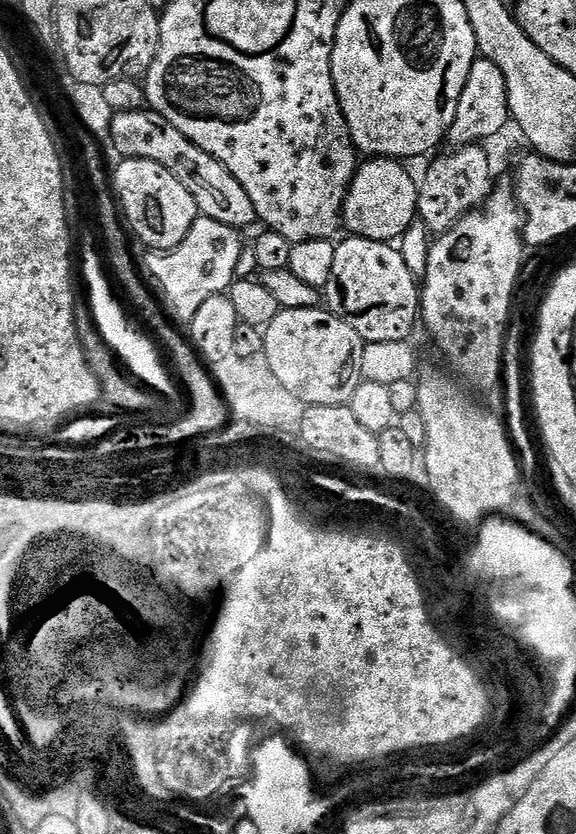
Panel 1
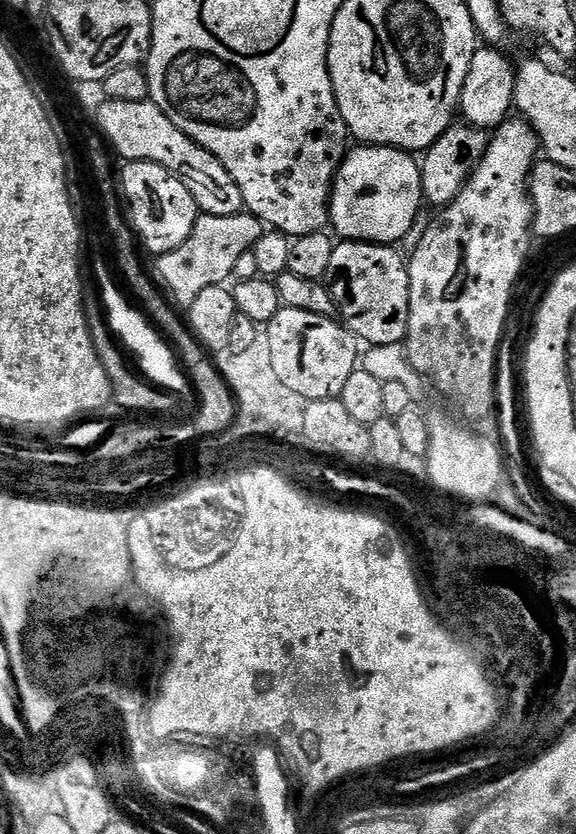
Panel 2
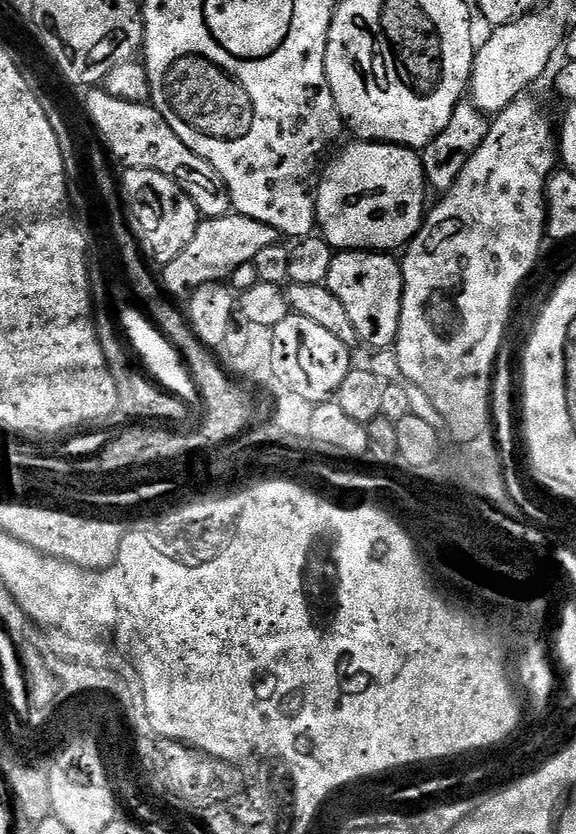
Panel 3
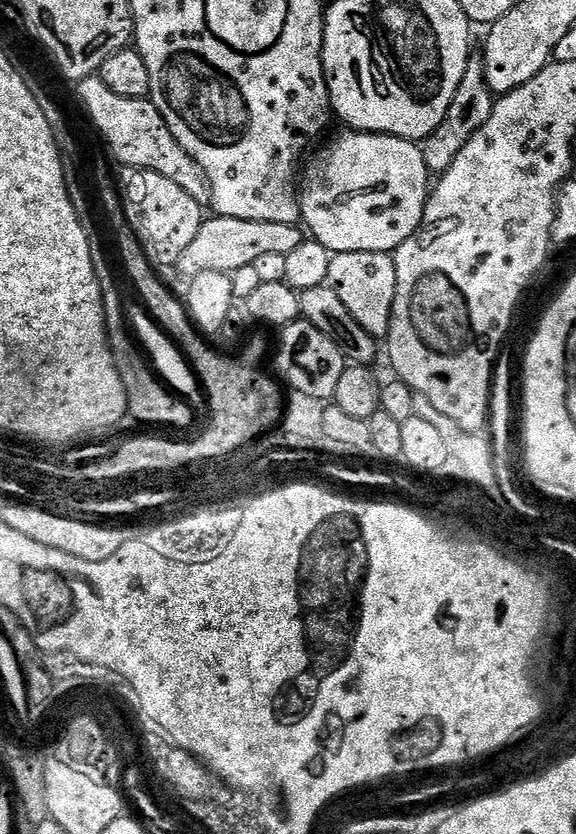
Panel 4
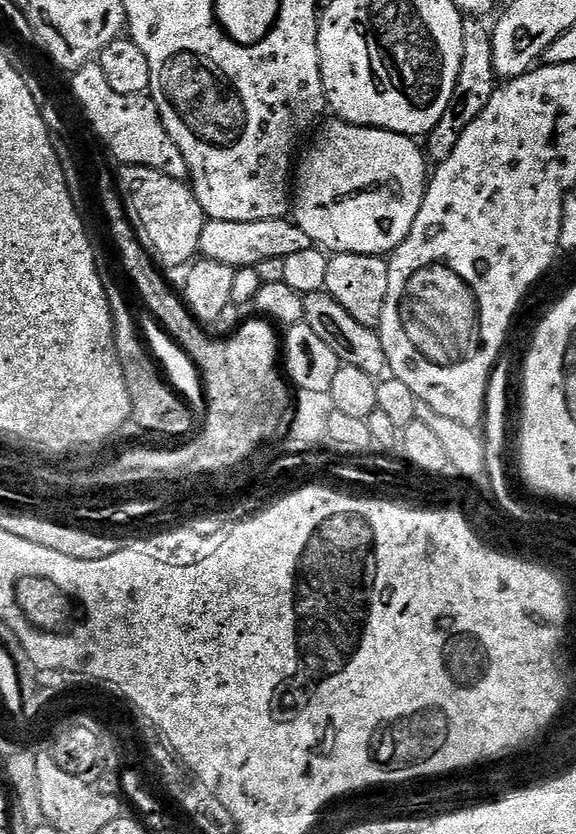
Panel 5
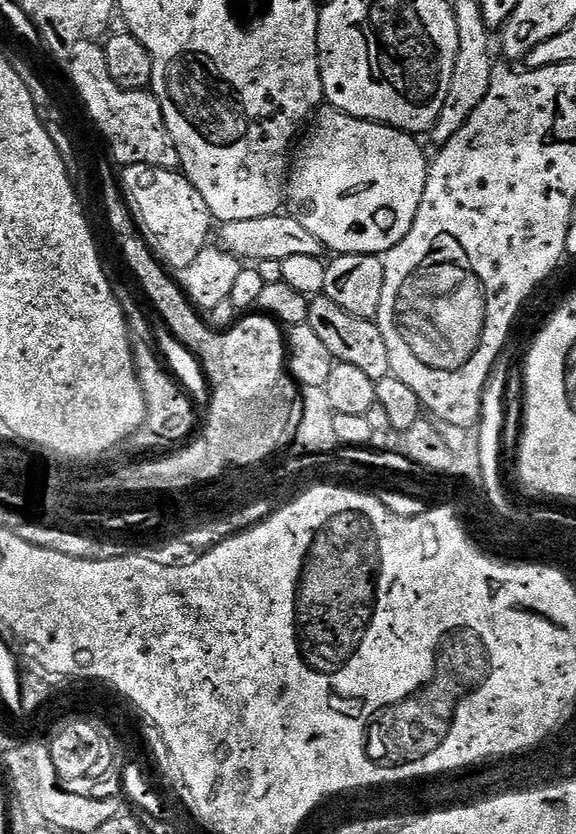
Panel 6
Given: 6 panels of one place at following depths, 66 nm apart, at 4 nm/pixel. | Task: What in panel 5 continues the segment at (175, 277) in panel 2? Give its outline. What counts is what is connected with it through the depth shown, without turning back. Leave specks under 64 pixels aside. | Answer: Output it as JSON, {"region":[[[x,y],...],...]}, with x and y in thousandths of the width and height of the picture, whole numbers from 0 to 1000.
{"region":[[[505,263],[457,264],[455,266],[385,266],[361,264],[351,276],[345,306],[356,312],[385,314],[401,321],[458,319],[464,312],[491,314],[503,305],[543,296],[538,281],[519,273]]]}

